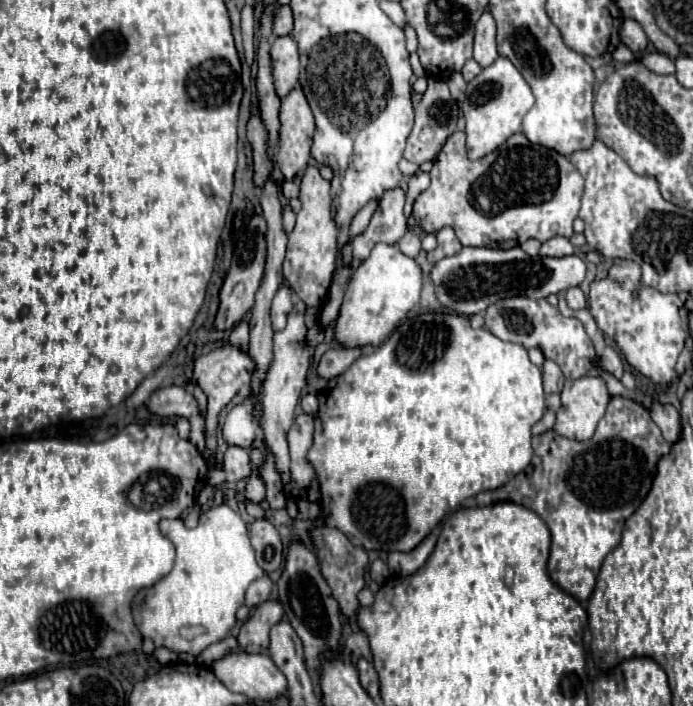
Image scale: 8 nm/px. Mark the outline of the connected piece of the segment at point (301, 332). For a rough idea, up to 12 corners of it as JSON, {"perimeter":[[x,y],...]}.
{"perimeter":[[305,305],[273,333],[261,427],[283,485],[287,431],[307,383]]}

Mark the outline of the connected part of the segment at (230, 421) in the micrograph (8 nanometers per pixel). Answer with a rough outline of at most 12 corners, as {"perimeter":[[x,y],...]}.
{"perimeter":[[247,395],[223,423],[227,445],[251,447],[259,435],[257,395]]}

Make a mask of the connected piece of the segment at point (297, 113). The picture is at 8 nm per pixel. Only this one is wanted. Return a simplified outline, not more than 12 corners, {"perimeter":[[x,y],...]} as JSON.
{"perimeter":[[301,85],[281,101],[275,165],[285,181],[309,163],[315,131]]}

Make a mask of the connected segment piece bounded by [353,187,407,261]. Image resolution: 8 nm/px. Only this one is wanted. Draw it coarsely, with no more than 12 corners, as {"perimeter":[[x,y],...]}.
{"perimeter":[[385,191],[353,257],[365,261],[377,243],[397,245],[407,233],[405,191]]}

